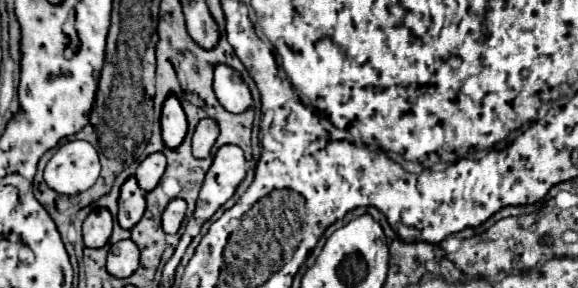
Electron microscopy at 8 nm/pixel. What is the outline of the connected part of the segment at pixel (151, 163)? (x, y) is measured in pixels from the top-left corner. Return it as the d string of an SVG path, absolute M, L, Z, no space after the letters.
M156 152L156 154L150 154L136 170L136 180L138 180L138 186L148 192L148 190L154 190L156 184L160 182L162 174L166 170L166 156L162 152Z

